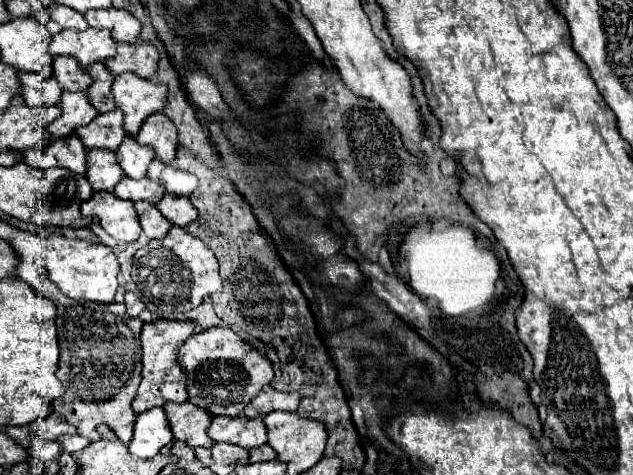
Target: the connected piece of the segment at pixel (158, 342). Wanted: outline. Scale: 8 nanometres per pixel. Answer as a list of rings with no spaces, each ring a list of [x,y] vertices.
[[[158,319],[142,327],[140,341],[142,346],[142,381],[138,395],[132,401],[134,413],[142,413],[152,407],[162,407],[164,403],[184,403],[186,401],[186,375],[176,363],[180,345],[194,333],[194,323],[190,321],[168,321]]]

